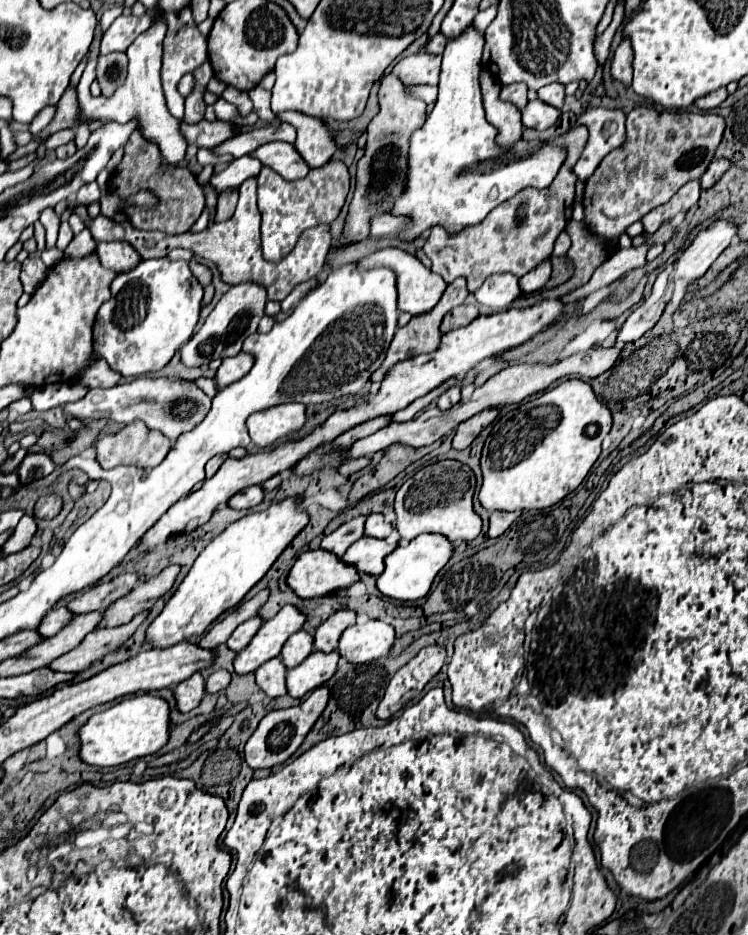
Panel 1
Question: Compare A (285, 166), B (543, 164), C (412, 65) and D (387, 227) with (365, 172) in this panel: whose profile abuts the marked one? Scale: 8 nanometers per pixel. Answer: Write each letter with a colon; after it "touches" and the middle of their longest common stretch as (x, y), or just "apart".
A: apart
B: touches (408, 165)
C: touches (398, 78)
D: touches (371, 220)

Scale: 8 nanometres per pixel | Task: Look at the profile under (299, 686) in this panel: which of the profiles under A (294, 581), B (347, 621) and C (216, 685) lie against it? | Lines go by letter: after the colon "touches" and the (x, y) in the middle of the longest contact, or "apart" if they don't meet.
A: apart
B: touches (325, 652)
C: apart

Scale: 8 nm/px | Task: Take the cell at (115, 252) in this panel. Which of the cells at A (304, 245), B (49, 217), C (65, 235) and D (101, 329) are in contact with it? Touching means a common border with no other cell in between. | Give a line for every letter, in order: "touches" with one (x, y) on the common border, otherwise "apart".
A: touches (133, 247)
B: apart
C: apart
D: touches (131, 269)

